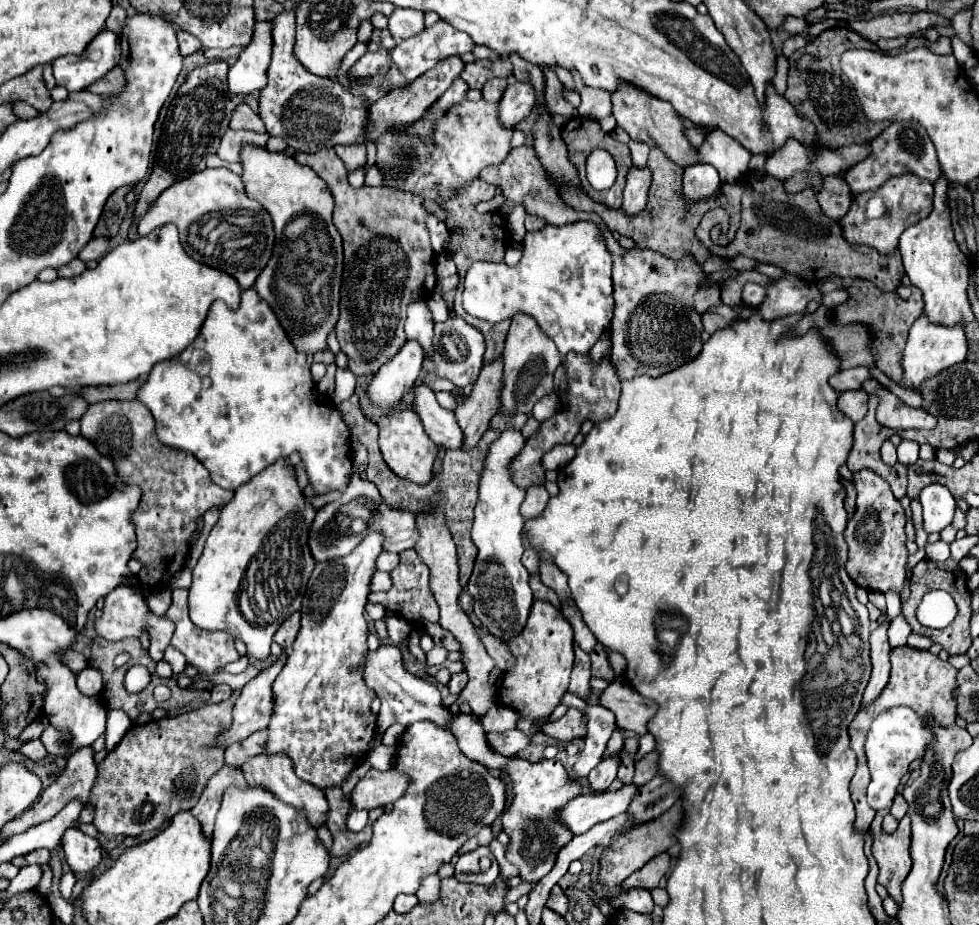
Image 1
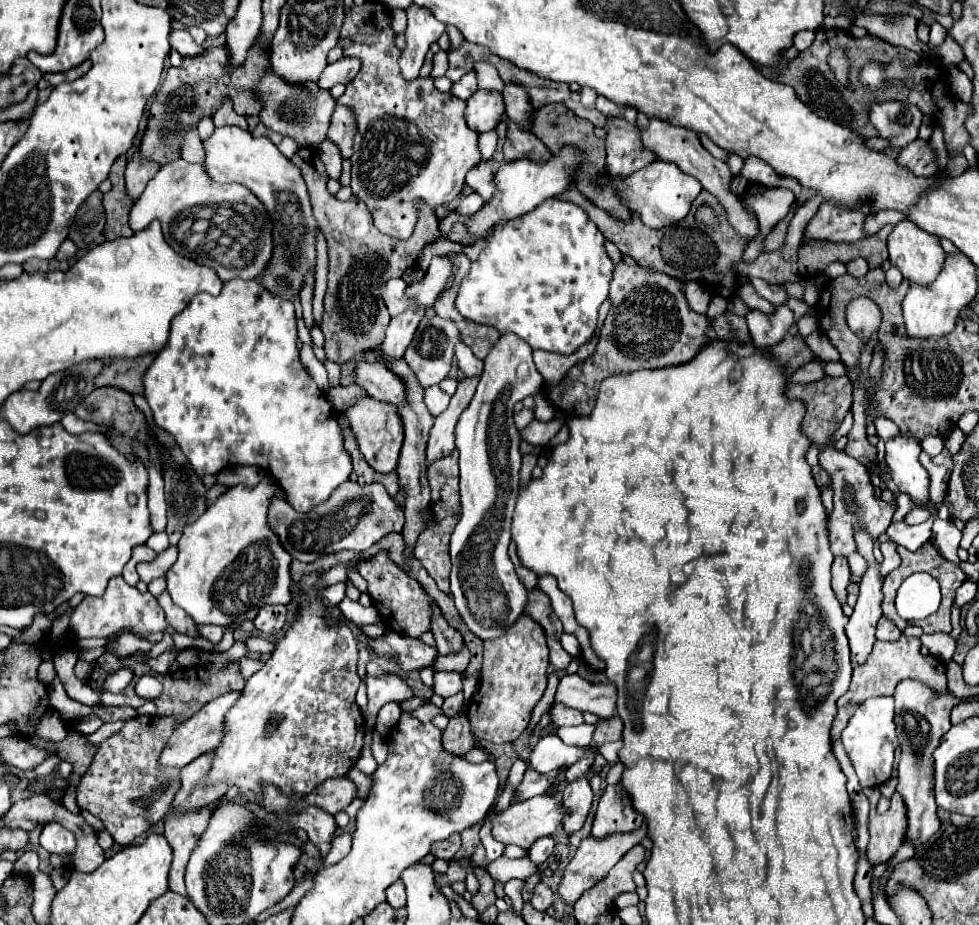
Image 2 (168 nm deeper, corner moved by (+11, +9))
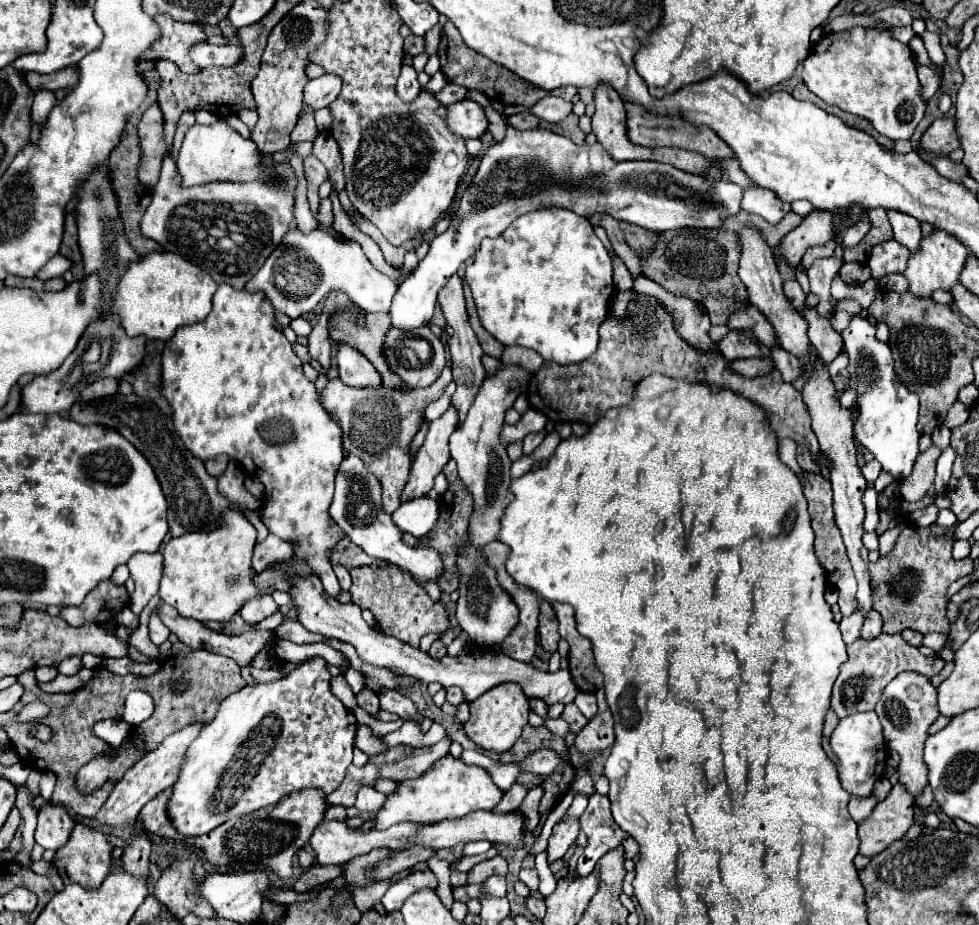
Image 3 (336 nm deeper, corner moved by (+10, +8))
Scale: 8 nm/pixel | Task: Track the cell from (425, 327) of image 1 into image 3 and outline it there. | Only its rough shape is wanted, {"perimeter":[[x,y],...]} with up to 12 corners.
{"perimeter":[[290,229],[244,285],[294,319],[334,291],[388,313],[398,287],[356,241]]}

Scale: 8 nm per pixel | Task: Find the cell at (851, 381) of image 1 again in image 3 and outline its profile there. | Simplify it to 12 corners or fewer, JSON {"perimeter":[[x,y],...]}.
{"perimeter":[[782,347],[772,349],[772,361],[788,383],[802,375],[800,361]]}

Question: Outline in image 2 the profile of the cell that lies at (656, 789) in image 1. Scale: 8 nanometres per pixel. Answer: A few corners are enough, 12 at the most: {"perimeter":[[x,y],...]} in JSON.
{"perimeter":[[621,784],[607,786],[591,836],[631,832],[643,824]]}

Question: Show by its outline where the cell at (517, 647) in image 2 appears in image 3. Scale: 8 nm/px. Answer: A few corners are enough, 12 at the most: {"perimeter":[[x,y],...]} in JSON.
{"perimeter":[[520,685],[470,703],[462,729],[480,749],[506,753],[530,715]]}

